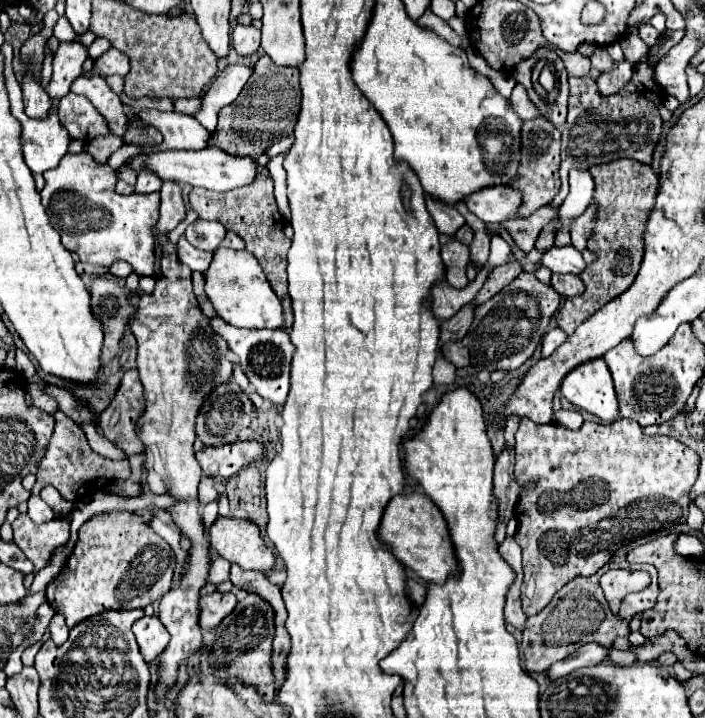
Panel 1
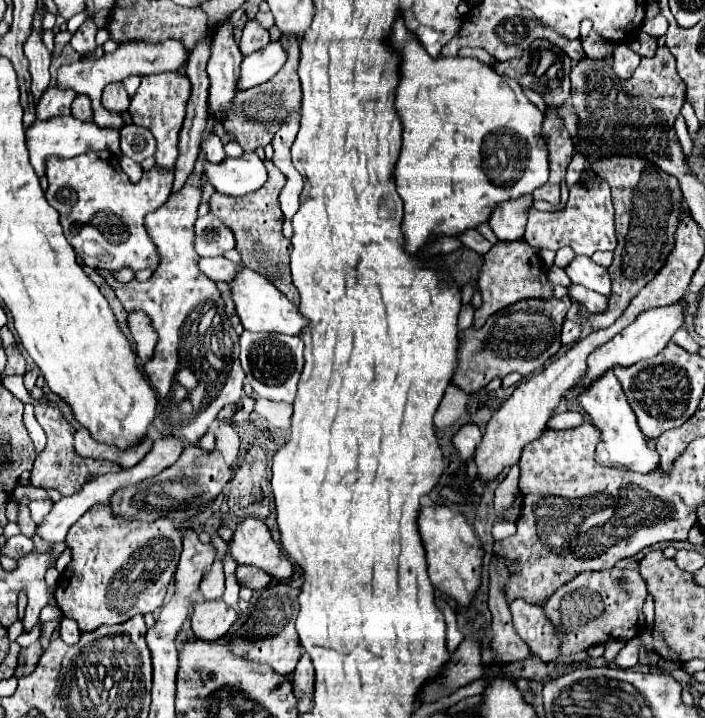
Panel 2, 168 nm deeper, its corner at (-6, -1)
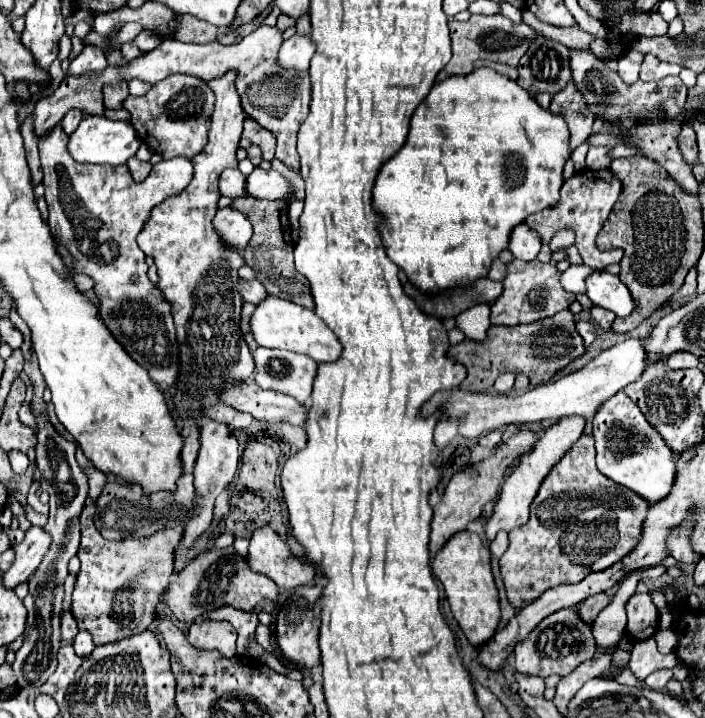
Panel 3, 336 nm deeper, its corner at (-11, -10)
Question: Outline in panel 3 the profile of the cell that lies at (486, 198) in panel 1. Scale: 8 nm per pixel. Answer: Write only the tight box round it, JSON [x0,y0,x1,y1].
[509,224,541,262]

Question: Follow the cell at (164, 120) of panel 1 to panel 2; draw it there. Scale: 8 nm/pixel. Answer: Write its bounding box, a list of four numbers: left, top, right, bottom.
[202,133,226,163]

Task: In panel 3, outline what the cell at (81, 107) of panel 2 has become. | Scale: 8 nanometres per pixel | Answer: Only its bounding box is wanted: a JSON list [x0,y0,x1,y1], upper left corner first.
[61,110,85,134]

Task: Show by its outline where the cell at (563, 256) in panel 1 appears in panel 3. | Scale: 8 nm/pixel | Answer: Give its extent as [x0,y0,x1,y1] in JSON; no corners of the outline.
[585,272,635,316]

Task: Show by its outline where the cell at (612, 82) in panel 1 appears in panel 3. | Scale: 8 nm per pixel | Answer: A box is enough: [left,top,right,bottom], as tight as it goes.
[617,50,643,84]

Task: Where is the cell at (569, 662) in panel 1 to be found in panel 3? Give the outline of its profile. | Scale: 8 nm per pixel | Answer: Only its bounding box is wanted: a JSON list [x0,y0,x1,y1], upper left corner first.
[627,640,679,680]

